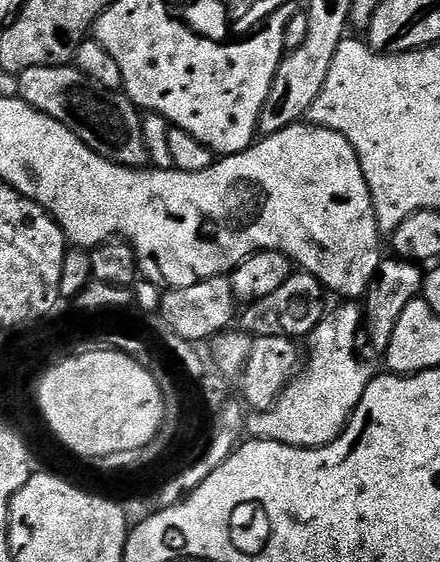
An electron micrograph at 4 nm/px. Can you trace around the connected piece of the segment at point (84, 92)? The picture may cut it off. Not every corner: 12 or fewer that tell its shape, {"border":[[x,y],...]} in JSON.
{"border":[[75,65],[20,72],[19,98],[94,153],[149,166],[142,115]]}

